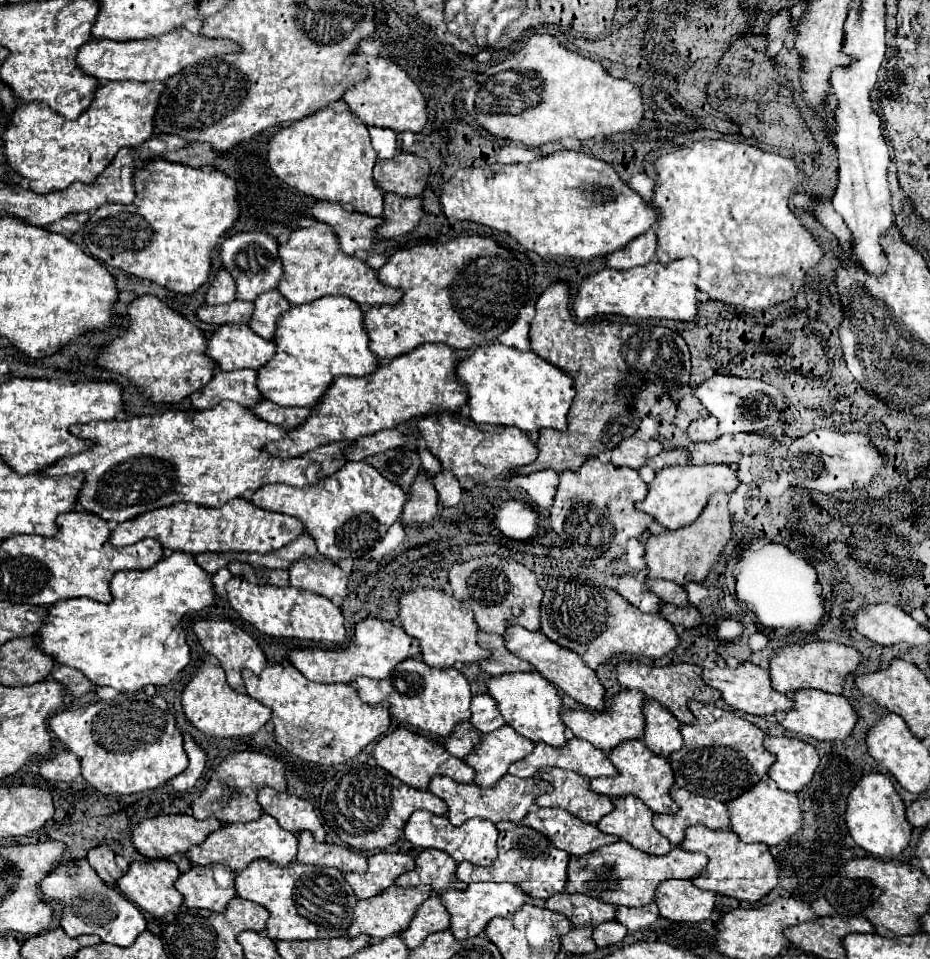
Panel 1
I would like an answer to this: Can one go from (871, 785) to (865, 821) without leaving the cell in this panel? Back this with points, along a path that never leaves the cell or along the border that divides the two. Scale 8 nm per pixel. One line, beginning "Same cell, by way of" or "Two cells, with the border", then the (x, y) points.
Same cell, by way of (870, 803)

